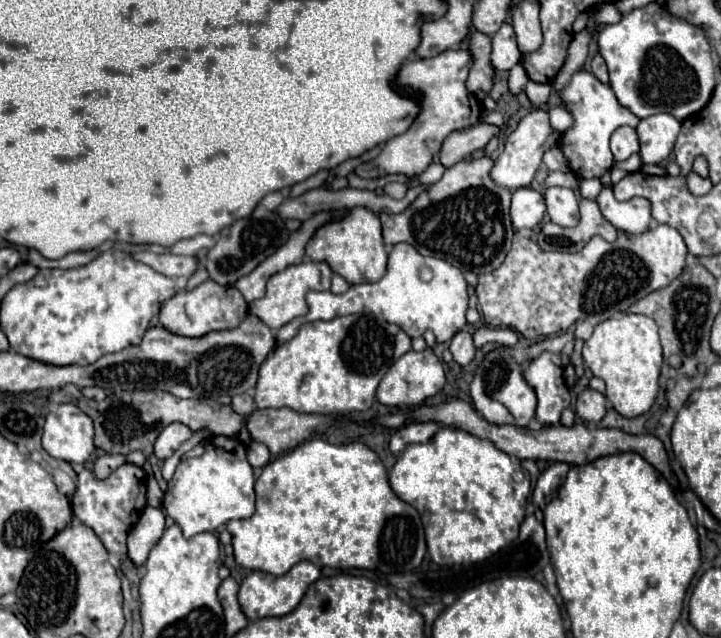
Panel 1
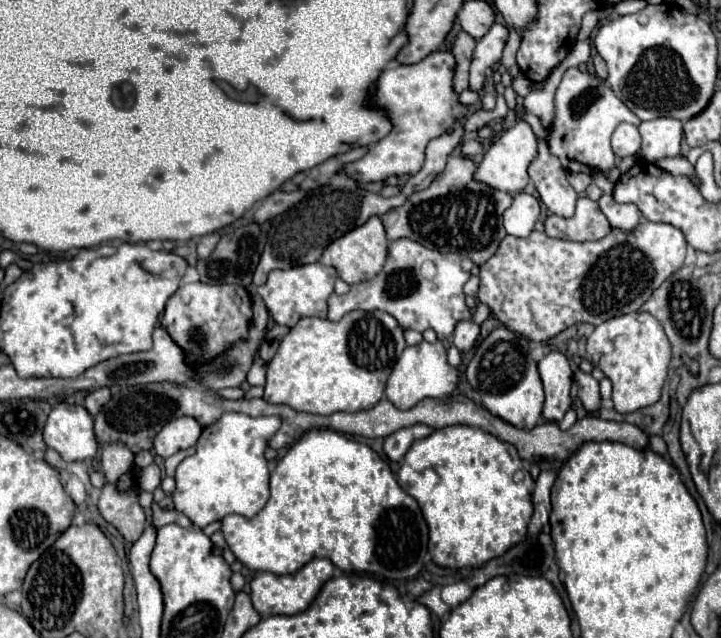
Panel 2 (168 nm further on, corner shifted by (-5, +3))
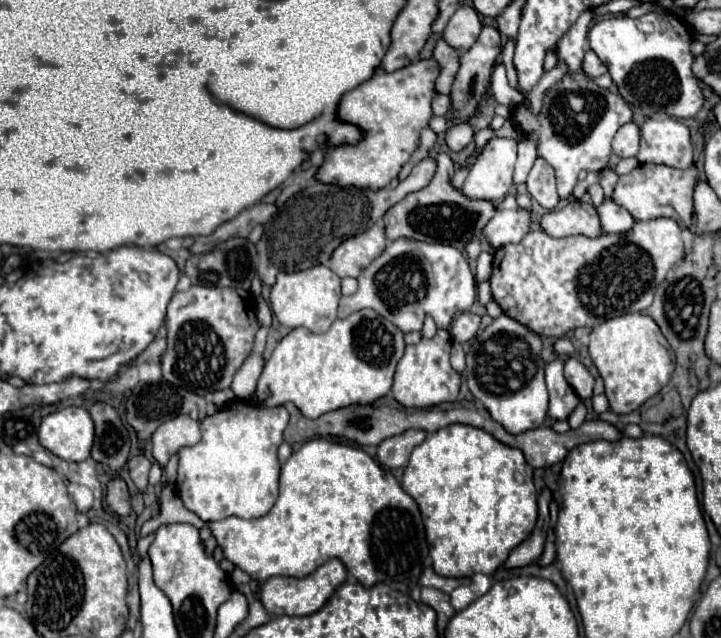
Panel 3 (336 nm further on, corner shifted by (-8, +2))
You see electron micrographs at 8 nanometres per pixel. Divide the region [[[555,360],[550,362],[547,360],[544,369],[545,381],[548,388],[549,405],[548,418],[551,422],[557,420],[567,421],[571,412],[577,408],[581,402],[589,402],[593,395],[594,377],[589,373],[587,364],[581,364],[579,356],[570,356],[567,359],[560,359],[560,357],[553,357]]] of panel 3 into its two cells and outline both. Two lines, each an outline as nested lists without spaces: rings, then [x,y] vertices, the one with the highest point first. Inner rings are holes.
[[[553,357],[555,360],[547,360],[544,369],[545,381],[548,388],[549,405],[548,418],[551,422],[557,420],[567,421],[571,412],[582,401],[577,392],[567,382],[564,375],[564,359]]]
[[[570,356],[564,359],[564,375],[579,399],[587,403],[592,399],[595,380],[589,373],[587,364],[581,364],[578,358],[579,356]]]

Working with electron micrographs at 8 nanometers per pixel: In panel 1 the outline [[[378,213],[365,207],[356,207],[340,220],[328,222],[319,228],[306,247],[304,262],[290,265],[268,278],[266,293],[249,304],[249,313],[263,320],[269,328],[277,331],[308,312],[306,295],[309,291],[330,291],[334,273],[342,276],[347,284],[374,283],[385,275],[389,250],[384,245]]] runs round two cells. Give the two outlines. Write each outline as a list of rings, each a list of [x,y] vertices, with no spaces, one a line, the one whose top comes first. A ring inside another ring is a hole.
[[[356,207],[340,220],[328,222],[319,228],[306,247],[306,259],[312,262],[326,262],[333,273],[342,276],[347,284],[374,283],[385,275],[389,250],[384,245],[378,213],[365,207]]]
[[[305,258],[304,262],[290,265],[285,270],[271,275],[266,283],[266,293],[259,300],[249,304],[249,313],[263,320],[271,330],[277,331],[291,320],[305,317],[308,312],[307,293],[309,291],[330,291],[332,276],[334,273],[326,262],[312,262]]]

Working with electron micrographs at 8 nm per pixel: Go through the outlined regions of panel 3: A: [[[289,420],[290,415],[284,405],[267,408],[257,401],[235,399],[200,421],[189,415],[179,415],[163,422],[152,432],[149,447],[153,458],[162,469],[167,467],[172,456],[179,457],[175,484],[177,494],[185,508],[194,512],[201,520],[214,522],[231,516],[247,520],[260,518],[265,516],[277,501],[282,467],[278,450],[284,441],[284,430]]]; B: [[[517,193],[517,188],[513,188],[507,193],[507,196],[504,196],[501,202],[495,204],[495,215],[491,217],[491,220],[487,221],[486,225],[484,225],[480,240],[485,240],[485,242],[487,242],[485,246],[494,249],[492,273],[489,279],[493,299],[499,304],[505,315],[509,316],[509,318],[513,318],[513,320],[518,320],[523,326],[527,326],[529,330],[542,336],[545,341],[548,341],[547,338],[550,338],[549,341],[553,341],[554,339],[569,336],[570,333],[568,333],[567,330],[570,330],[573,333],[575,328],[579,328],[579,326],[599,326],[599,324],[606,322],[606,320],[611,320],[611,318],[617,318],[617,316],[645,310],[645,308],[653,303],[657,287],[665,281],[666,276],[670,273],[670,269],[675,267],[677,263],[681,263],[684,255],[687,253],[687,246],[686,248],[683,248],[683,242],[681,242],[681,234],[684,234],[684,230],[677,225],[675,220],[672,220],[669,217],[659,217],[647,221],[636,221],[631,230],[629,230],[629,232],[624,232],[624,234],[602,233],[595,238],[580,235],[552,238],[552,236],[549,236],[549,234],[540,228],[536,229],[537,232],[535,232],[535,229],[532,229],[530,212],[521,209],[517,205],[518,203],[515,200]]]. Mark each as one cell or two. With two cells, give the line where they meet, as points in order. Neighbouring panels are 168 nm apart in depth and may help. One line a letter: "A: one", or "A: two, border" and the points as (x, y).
A: two, border (200, 421), (200, 438), (194, 444), (184, 445), (176, 454)
B: two, border (531, 228), (517, 242), (507, 243), (494, 251)

